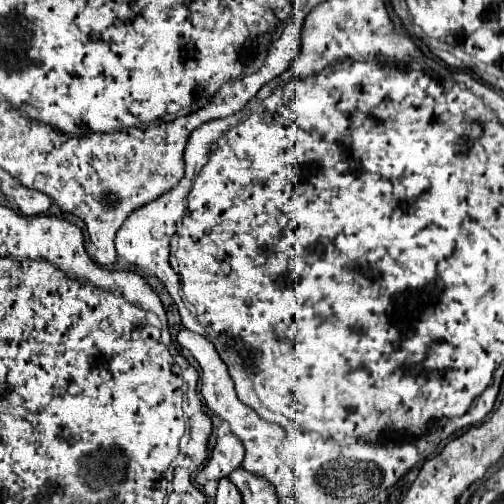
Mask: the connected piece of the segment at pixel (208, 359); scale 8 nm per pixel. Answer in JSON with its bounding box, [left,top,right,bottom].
[178,329,296,499]

